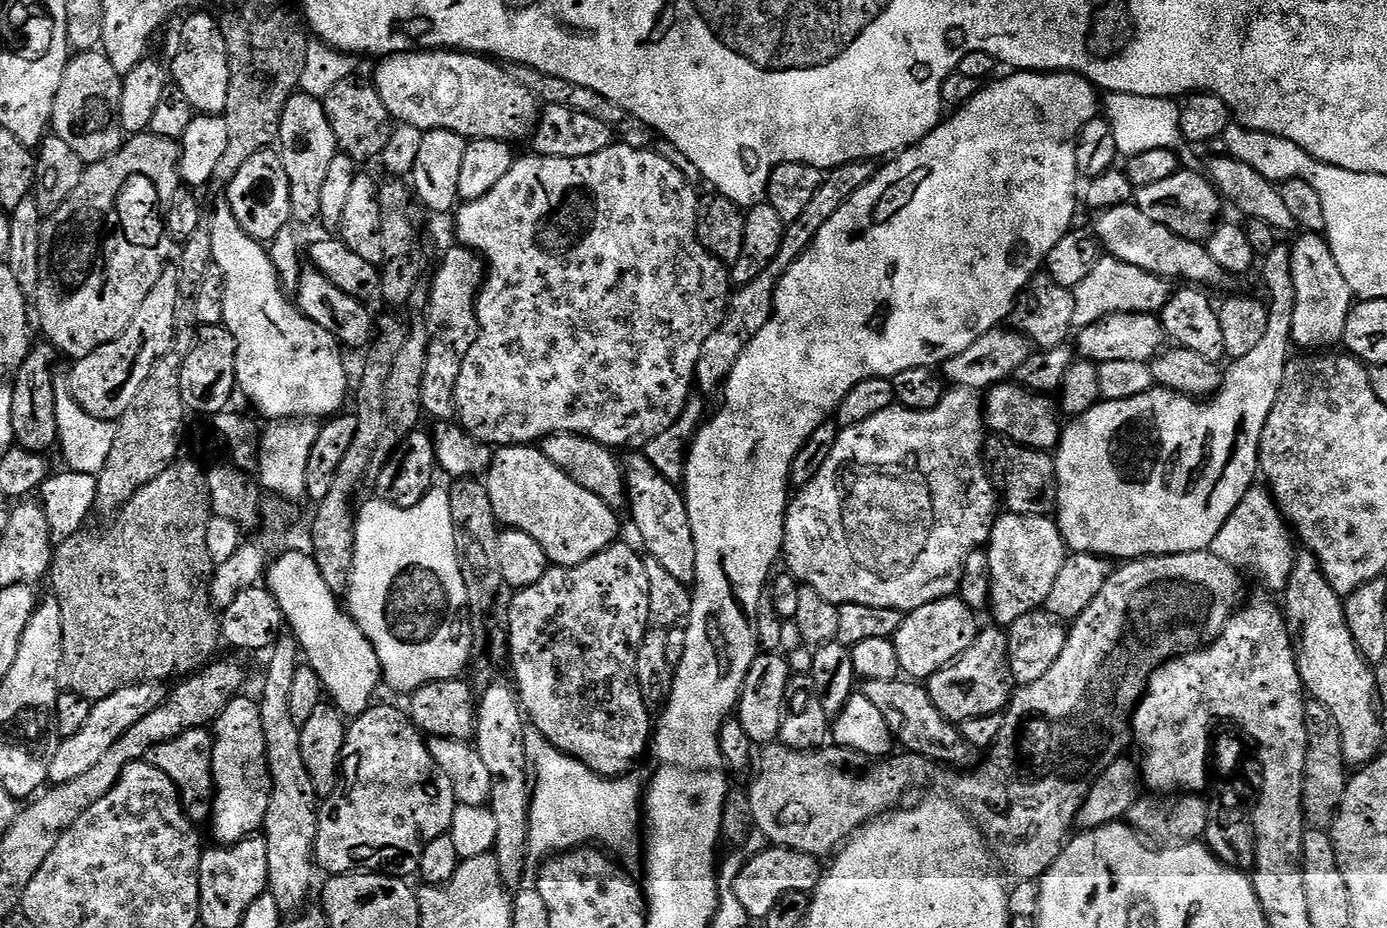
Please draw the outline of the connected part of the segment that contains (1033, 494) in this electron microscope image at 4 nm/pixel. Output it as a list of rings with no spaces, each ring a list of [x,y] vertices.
[[[992,434],[984,441],[982,455],[992,478],[992,487],[1007,511],[1019,516],[1048,516],[1055,509],[1056,462],[1048,452],[1024,448],[1012,440]]]

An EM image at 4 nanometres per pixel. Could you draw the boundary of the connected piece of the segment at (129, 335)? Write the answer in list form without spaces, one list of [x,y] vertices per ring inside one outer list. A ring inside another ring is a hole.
[[[165,270],[154,290],[146,294],[146,302],[138,306],[138,314],[126,326],[126,330],[114,342],[106,342],[106,346],[98,346],[86,358],[75,361],[71,366],[72,373],[68,376],[67,391],[78,402],[86,414],[90,414],[99,420],[111,420],[116,422],[120,419],[123,411],[133,401],[142,378],[156,359],[171,352],[173,340],[176,338],[176,300],[178,301],[178,276],[175,271]]]

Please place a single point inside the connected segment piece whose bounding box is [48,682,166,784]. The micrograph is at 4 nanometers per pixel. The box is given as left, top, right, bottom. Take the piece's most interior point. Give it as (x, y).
(110, 717)

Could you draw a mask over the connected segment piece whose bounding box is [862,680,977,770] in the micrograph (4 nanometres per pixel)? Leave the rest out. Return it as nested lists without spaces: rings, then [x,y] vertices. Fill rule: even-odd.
[[[866,680],[862,684],[862,695],[870,698],[872,705],[882,713],[882,718],[886,718],[895,743],[899,747],[901,744],[904,752],[924,756],[937,765],[939,765],[938,763],[953,764],[954,767],[960,768],[956,770],[967,769],[977,759],[977,757],[975,758],[976,752],[968,745],[967,738],[956,729],[959,727],[944,717],[938,710],[938,706],[934,706],[934,702],[930,702],[930,694],[923,683],[901,682],[900,680],[890,682]]]

